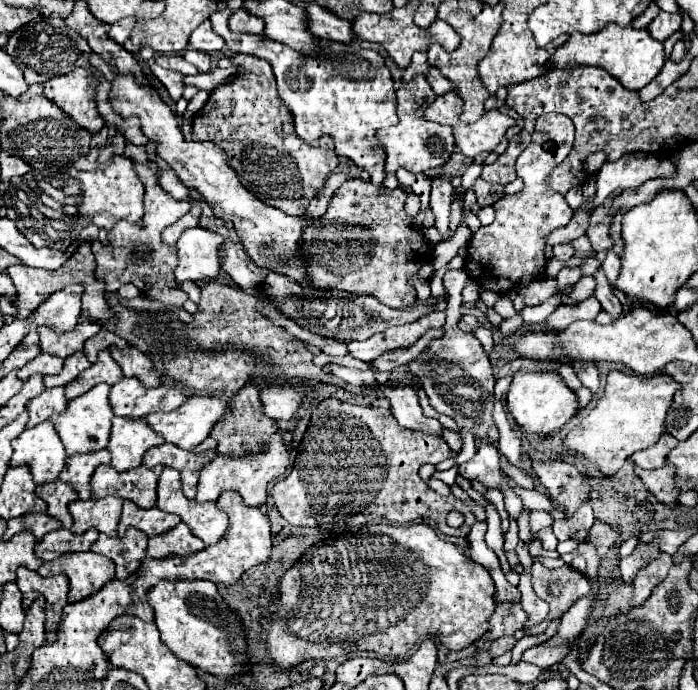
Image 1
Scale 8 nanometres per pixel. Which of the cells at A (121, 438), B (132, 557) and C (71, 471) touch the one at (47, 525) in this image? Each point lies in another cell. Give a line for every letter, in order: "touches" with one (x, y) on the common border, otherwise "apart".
A: apart
B: apart
C: apart

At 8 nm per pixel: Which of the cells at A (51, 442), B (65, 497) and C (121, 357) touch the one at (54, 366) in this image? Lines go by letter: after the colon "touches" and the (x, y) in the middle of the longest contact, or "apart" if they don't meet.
A: apart
B: apart
C: apart

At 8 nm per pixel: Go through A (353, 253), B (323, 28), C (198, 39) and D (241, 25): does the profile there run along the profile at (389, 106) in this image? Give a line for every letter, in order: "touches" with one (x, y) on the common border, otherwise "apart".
A: touches (376, 183)
B: touches (340, 41)
C: touches (217, 33)
D: touches (240, 32)

